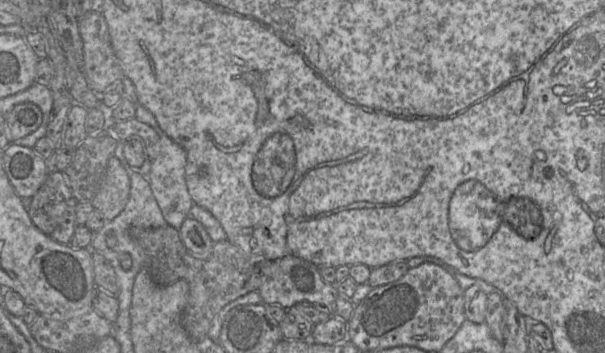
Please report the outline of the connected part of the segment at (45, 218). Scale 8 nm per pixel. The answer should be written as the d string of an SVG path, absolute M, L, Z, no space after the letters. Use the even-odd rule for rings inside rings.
M57 170L48 174L45 182L32 197L28 214L42 233L68 245L77 226L77 203L64 173Z

